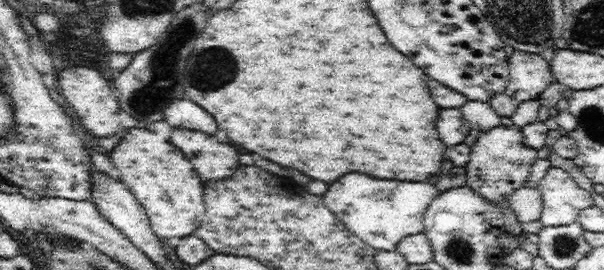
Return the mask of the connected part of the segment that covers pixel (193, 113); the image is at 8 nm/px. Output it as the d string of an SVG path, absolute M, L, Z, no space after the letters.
M182 99L182 101L174 101L170 107L164 109L166 113L166 123L170 123L172 127L184 127L184 125L190 125L190 127L196 127L204 133L210 133L214 135L216 133L216 123L214 119L202 109L198 107L196 103L188 101L188 99Z

